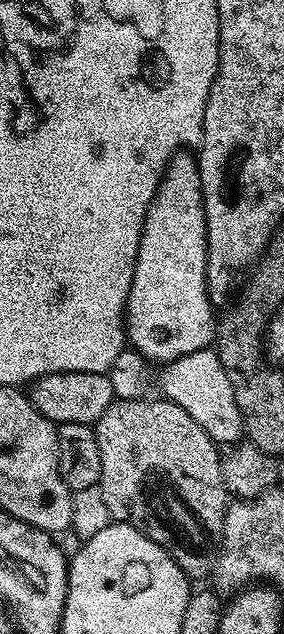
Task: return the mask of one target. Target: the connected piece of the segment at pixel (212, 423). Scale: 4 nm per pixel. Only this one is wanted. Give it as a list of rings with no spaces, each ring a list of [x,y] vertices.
[[[213,348],[199,349],[167,362],[161,369],[161,393],[167,400],[182,407],[213,442],[222,447],[237,444],[244,435],[244,420],[238,410],[230,377]]]

